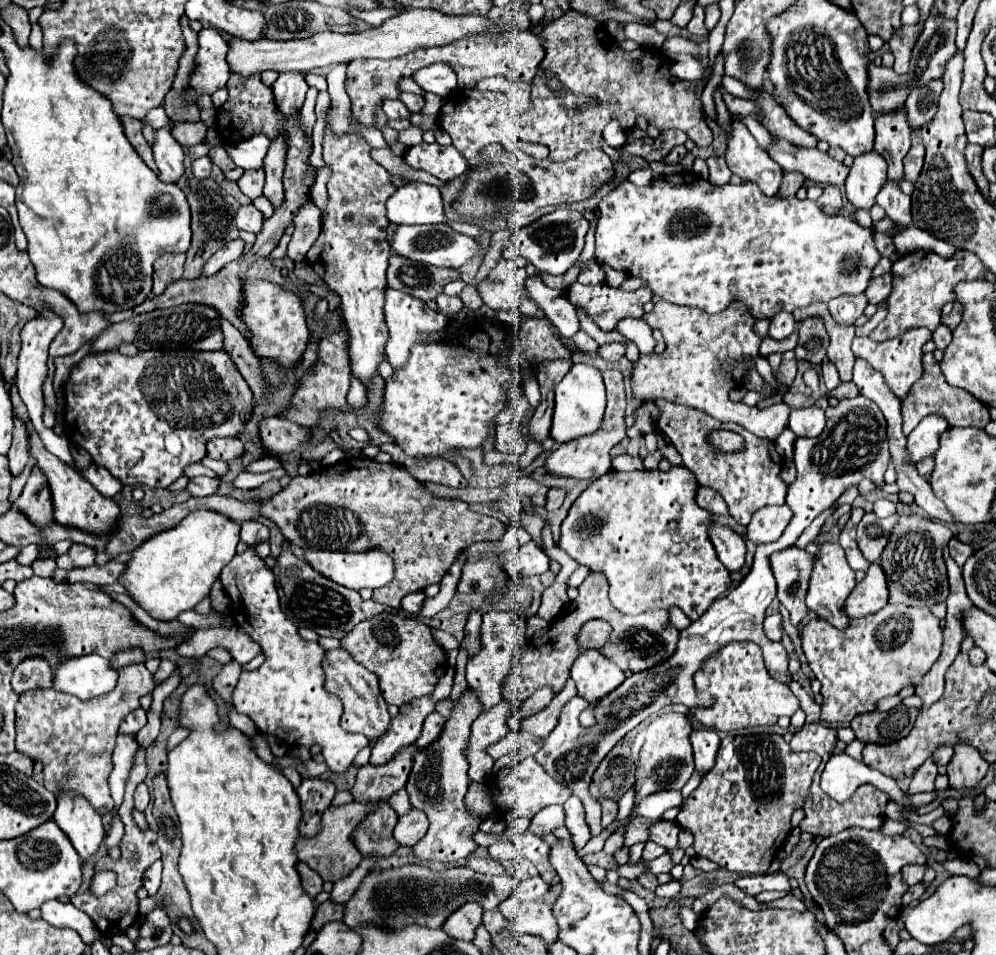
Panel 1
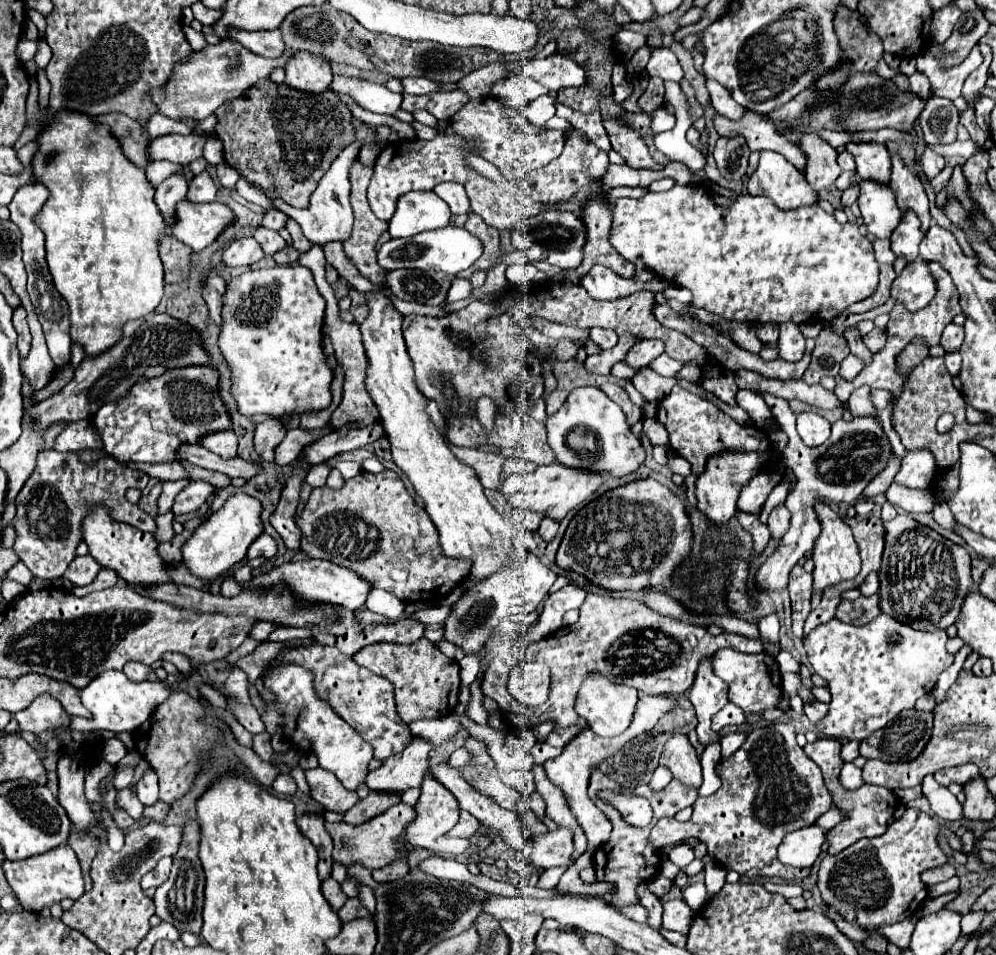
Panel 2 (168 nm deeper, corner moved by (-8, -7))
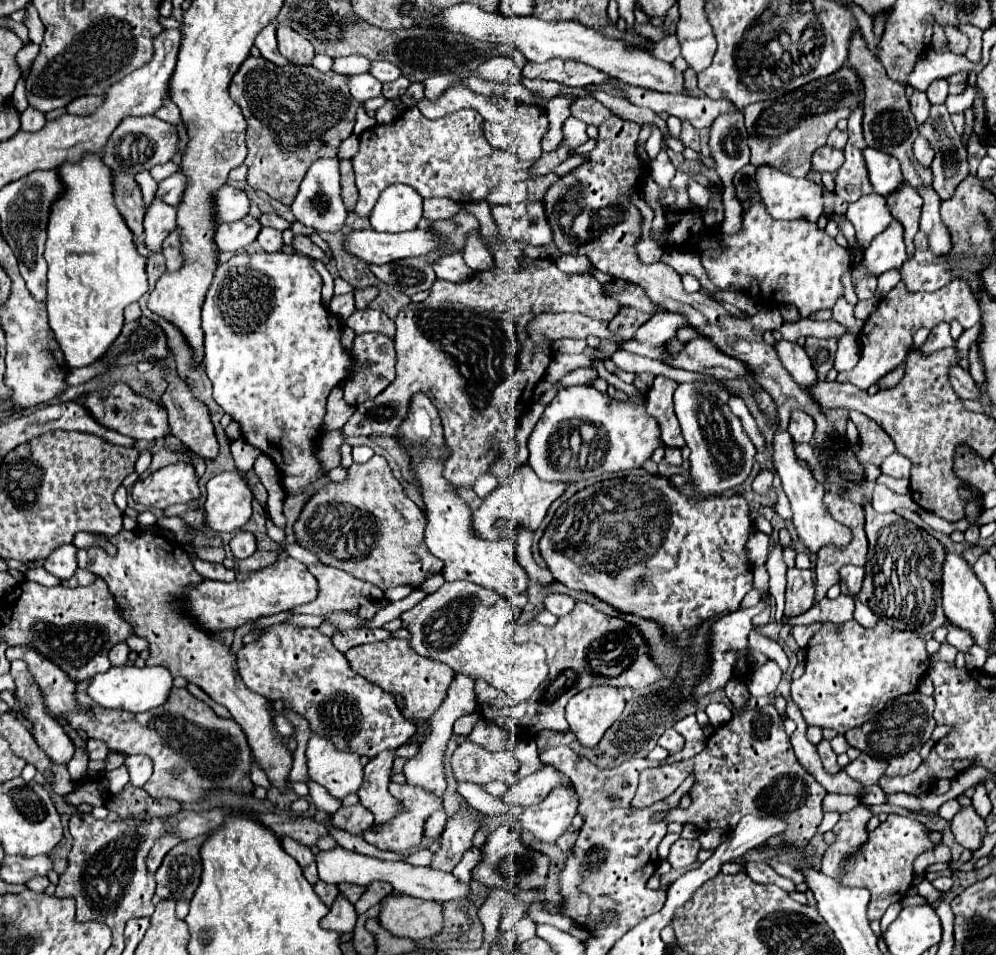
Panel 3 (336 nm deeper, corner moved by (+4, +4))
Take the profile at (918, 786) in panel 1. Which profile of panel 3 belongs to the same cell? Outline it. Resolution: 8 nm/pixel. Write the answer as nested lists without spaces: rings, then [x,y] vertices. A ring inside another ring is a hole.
[[[889,814],[885,822],[881,822],[867,838],[867,844],[861,846],[861,854],[853,856],[845,870],[849,870],[841,882],[845,886],[855,886],[855,888],[867,888],[871,892],[871,902],[869,902],[869,916],[871,920],[881,918],[883,912],[887,910],[889,904],[903,900],[907,892],[911,890],[913,882],[913,860],[925,852],[931,850],[933,842],[927,838],[927,828],[919,824],[917,820]]]

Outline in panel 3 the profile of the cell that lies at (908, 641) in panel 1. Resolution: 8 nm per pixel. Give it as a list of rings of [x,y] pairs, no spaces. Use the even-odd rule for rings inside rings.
[[[855,620],[843,626],[823,624],[823,628],[811,638],[807,646],[807,662],[805,662],[807,670],[799,680],[791,682],[791,696],[799,704],[803,718],[809,726],[833,728],[839,734],[845,734],[855,726],[863,726],[863,722],[875,716],[887,704],[887,700],[907,692],[915,692],[933,662],[955,662],[955,656],[957,656],[957,648],[947,642],[941,644],[935,656],[929,656],[925,650],[925,640],[919,634],[897,632],[881,620],[871,630],[859,626]]]

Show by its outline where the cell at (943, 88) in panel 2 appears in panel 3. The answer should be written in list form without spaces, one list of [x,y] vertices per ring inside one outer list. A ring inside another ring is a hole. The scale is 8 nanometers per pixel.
[[[945,78],[935,80],[935,82],[929,86],[929,90],[927,90],[927,98],[929,98],[931,104],[943,104],[945,98],[947,98],[947,94],[949,94],[949,84],[947,84]]]

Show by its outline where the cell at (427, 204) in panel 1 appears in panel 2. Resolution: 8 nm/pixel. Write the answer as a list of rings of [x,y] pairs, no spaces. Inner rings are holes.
[[[411,191],[399,197],[397,211],[389,221],[391,237],[413,237],[423,231],[447,227],[449,205],[433,191]]]

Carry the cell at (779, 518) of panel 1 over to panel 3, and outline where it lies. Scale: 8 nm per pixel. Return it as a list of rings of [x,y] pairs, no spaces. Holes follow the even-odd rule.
[[[765,468],[765,470],[761,470],[761,472],[755,476],[755,480],[753,480],[753,490],[755,490],[757,494],[769,494],[771,482],[773,482],[773,472]]]

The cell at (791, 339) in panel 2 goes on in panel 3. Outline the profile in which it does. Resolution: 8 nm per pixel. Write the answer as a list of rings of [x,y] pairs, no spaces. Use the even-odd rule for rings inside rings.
[[[781,340],[775,344],[775,348],[779,350],[779,358],[783,362],[783,366],[787,368],[787,372],[791,374],[791,378],[801,384],[803,388],[811,388],[817,384],[817,372],[809,360],[809,356],[805,354],[803,346]]]

